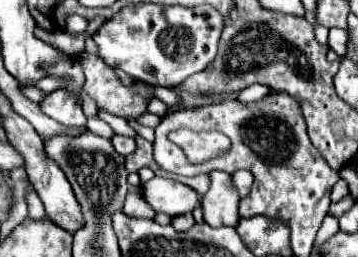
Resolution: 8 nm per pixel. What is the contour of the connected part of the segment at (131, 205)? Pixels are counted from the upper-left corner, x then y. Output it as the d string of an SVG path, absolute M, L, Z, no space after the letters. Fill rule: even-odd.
M139 188L127 194L123 212L125 212L127 216L131 216L131 218L149 218L149 220L155 218L155 212L149 208L149 204L145 204L145 200L141 200Z

